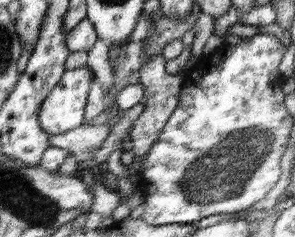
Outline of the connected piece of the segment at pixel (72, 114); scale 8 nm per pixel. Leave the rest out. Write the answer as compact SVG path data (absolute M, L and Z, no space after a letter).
M92 69L66 70L61 82L42 104L38 121L50 136L67 133L82 124L82 109L86 107L86 95L95 73Z

